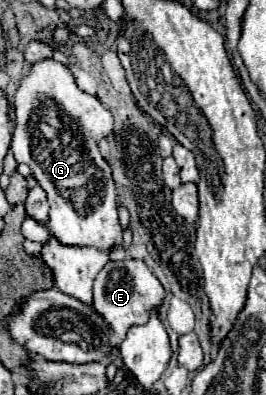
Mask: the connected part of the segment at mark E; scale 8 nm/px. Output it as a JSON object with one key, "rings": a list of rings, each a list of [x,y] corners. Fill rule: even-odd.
{"rings":[[[109,260],[103,270],[97,274],[93,284],[93,308],[103,314],[109,322],[111,330],[123,340],[127,328],[133,324],[147,322],[151,310],[157,310],[165,298],[165,290],[161,282],[153,276],[153,272],[141,260]]]}

